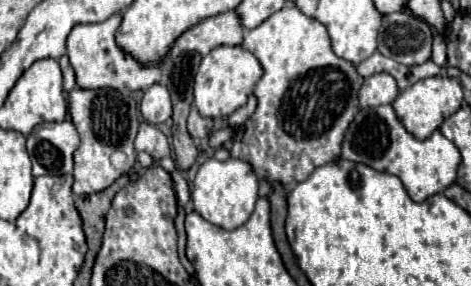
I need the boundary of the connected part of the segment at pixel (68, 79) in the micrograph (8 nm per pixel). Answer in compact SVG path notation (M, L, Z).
M67 56L59 58L59 64L61 64L61 72L63 72L63 90L71 92L77 86L77 82L75 82L75 72L73 72L73 68L69 64L69 58Z

